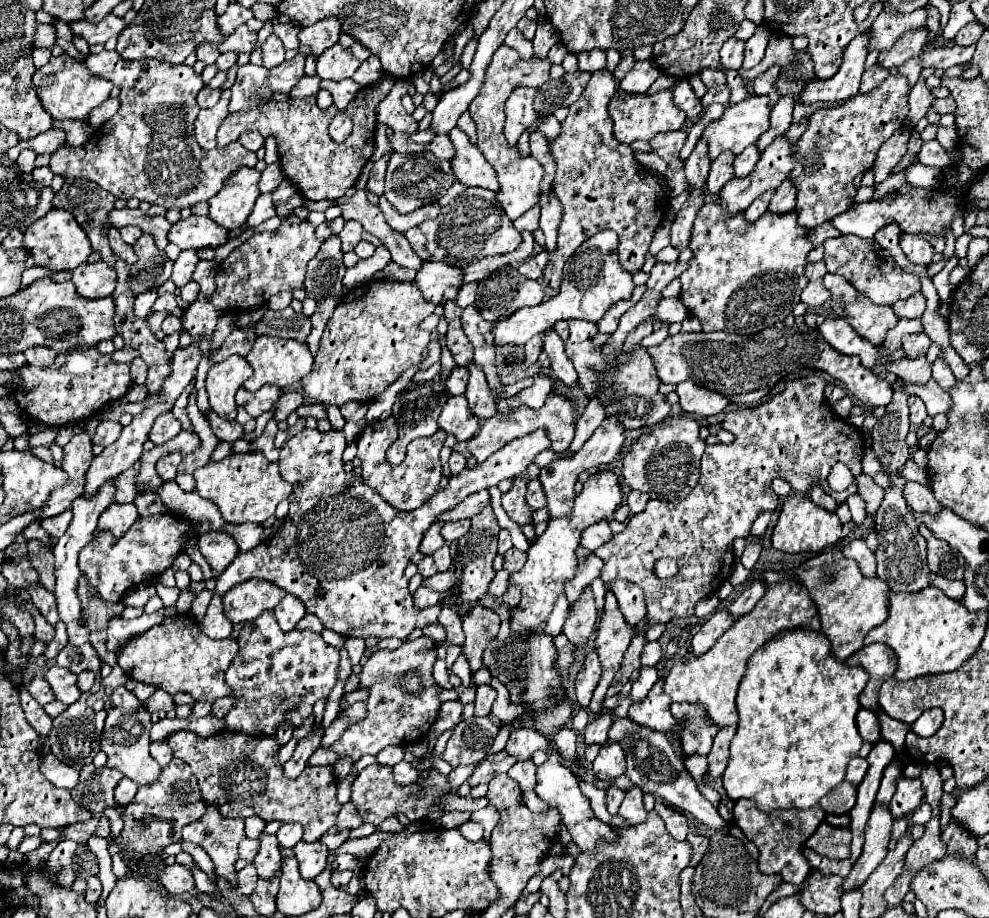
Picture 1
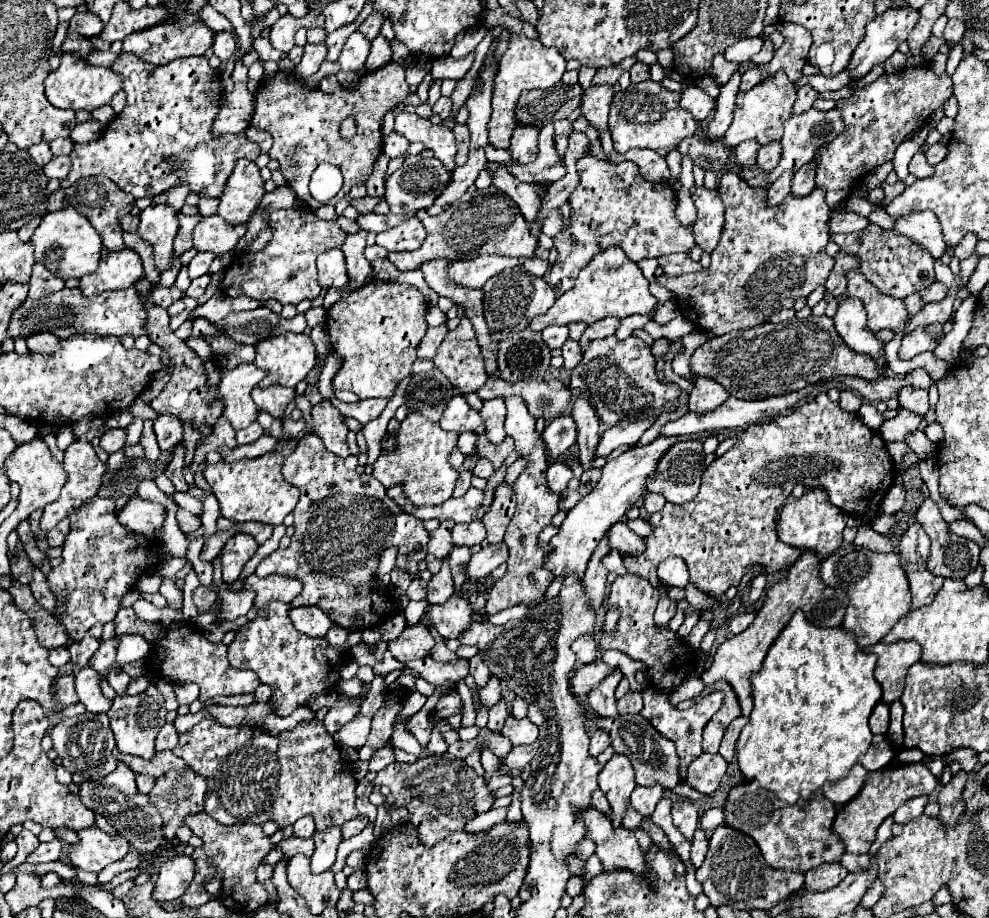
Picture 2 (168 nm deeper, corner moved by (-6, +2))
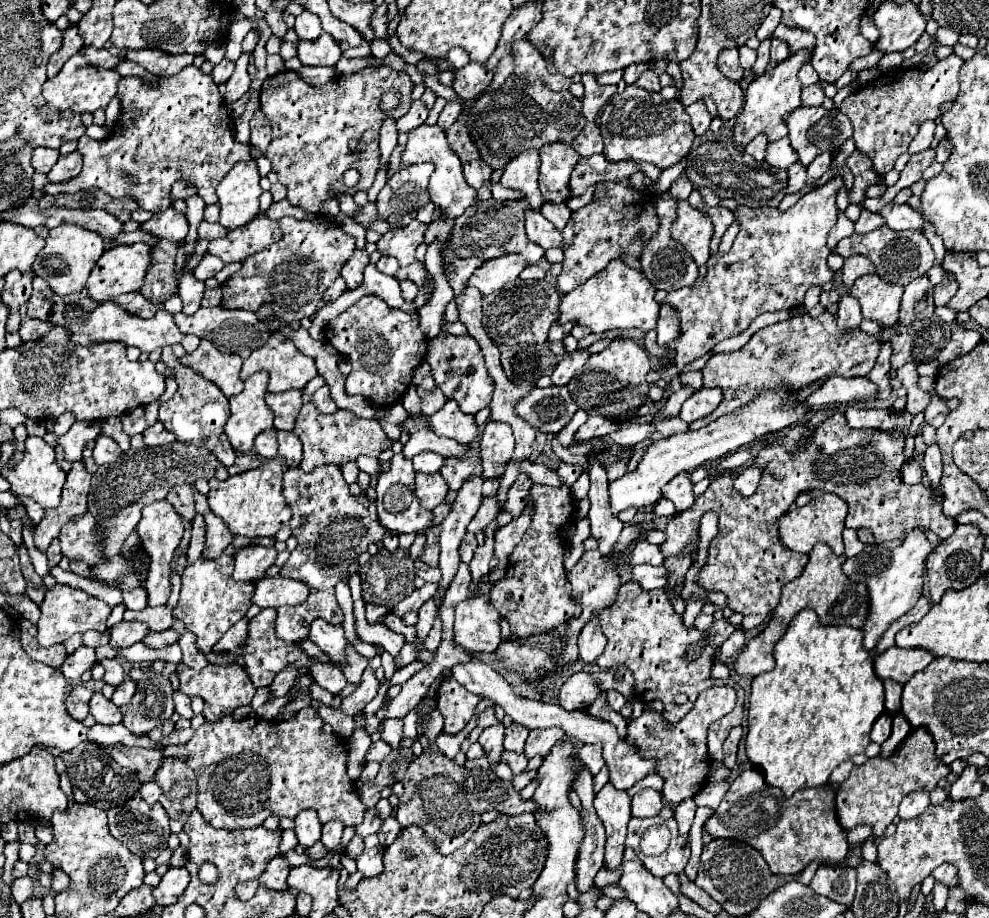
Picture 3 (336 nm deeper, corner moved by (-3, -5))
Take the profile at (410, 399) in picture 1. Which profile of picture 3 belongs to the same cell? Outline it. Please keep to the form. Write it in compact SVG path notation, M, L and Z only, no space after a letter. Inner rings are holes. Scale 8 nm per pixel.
M431 375L417 385L417 395L421 397L421 413L425 413L427 417L435 415L447 403L447 397L441 393L439 385L433 381Z

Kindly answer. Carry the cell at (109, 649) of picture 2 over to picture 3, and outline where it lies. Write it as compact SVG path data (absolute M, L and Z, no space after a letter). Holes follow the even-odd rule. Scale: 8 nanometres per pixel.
M119 623L115 625L111 631L109 631L109 645L117 651L117 649L123 649L123 647L131 647L133 643L141 641L145 635L149 633L149 627L143 625L143 623Z

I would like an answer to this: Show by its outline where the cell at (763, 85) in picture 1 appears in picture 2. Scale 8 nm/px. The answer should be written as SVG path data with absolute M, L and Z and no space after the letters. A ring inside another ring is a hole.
M776 22L774 26L784 36L784 44L776 50L772 62L768 64L768 70L770 74L776 74L782 68L792 82L798 82L804 76L802 68L808 62L808 50L812 46L810 30L802 28L800 24L786 22Z

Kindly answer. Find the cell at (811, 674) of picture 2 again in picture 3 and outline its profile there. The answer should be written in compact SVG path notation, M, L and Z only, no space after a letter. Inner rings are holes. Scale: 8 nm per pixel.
M805 609L793 617L785 635L775 643L773 657L775 667L757 675L751 685L745 749L747 759L765 773L765 783L791 797L799 789L825 785L835 767L865 751L871 741L871 727L885 711L883 681L873 671L873 653L863 649L861 629L821 625L813 609Z

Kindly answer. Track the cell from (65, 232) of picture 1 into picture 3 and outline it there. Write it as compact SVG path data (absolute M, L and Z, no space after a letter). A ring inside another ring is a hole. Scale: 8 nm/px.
M61 223L55 229L49 229L45 247L37 255L37 261L33 263L33 271L41 279L45 279L57 295L79 293L85 287L91 269L95 267L95 263L99 261L103 251L105 251L105 241L95 231Z

